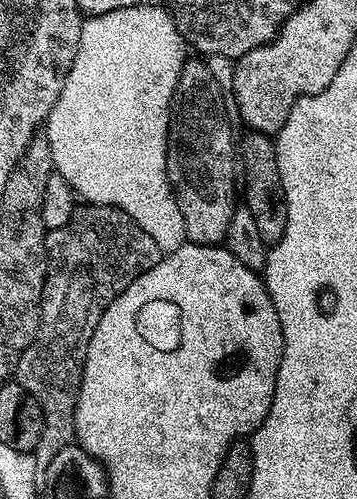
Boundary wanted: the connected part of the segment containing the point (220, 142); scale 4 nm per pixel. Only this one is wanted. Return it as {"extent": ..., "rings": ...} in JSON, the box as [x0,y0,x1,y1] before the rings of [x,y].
{"extent":[166,61,238,246],"rings":[[[185,61],[176,91],[172,97],[172,113],[168,119],[168,151],[166,172],[172,185],[172,195],[182,212],[184,236],[199,246],[214,246],[223,243],[226,228],[230,228],[232,211],[238,202],[238,146],[232,142],[232,126],[224,111],[226,94],[220,91],[216,74],[204,62]]]}

